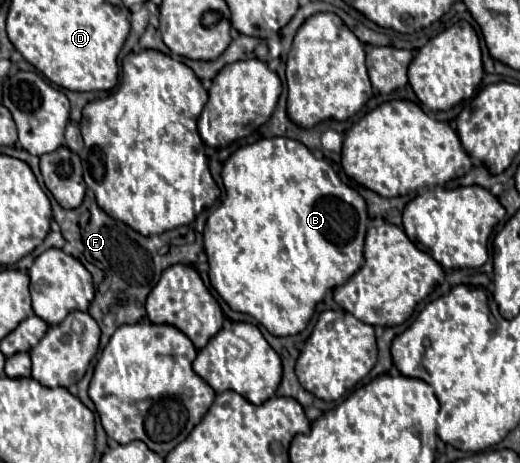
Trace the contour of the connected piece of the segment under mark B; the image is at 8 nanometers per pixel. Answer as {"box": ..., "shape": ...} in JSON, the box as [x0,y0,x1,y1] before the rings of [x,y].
{"box":[205,137,367,337],"shape":[[[273,137],[273,139],[261,139],[253,145],[245,145],[239,151],[235,151],[223,165],[223,185],[227,191],[225,201],[209,215],[207,223],[205,223],[205,253],[209,259],[209,281],[215,287],[215,291],[223,297],[223,301],[239,313],[247,313],[253,319],[257,319],[271,335],[277,337],[289,337],[289,335],[297,335],[301,333],[313,313],[315,313],[315,305],[319,301],[323,301],[327,291],[333,291],[335,287],[343,285],[361,265],[363,265],[363,239],[365,239],[365,231],[367,231],[367,205],[365,199],[351,187],[347,187],[337,173],[331,169],[331,165],[323,159],[317,159],[303,143],[289,139],[289,137]]]}

